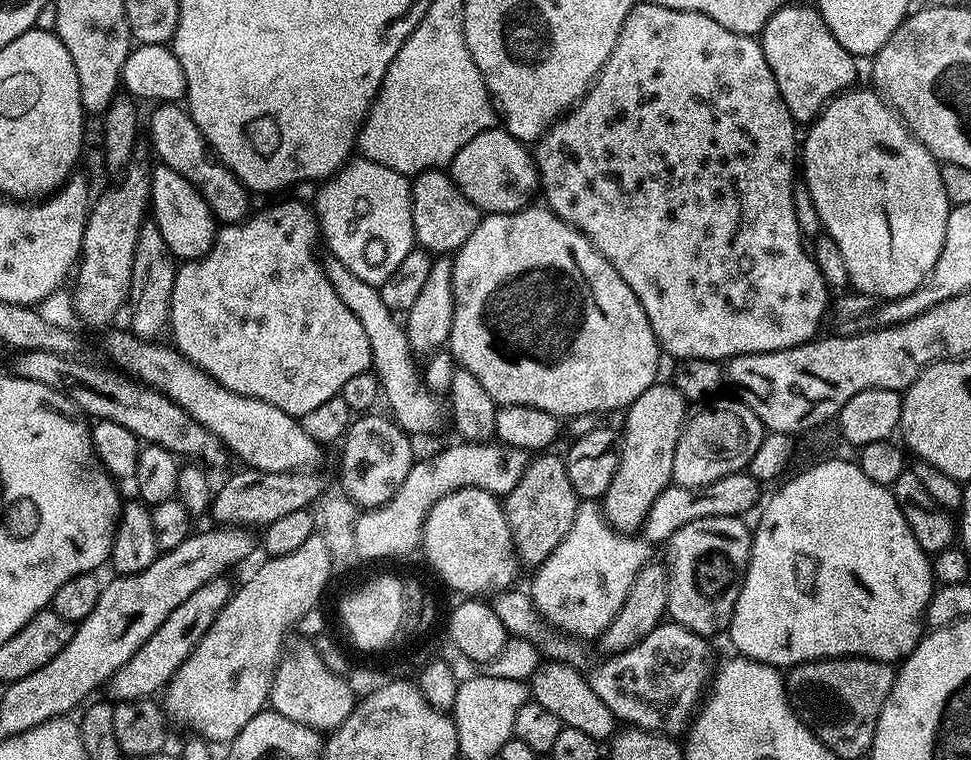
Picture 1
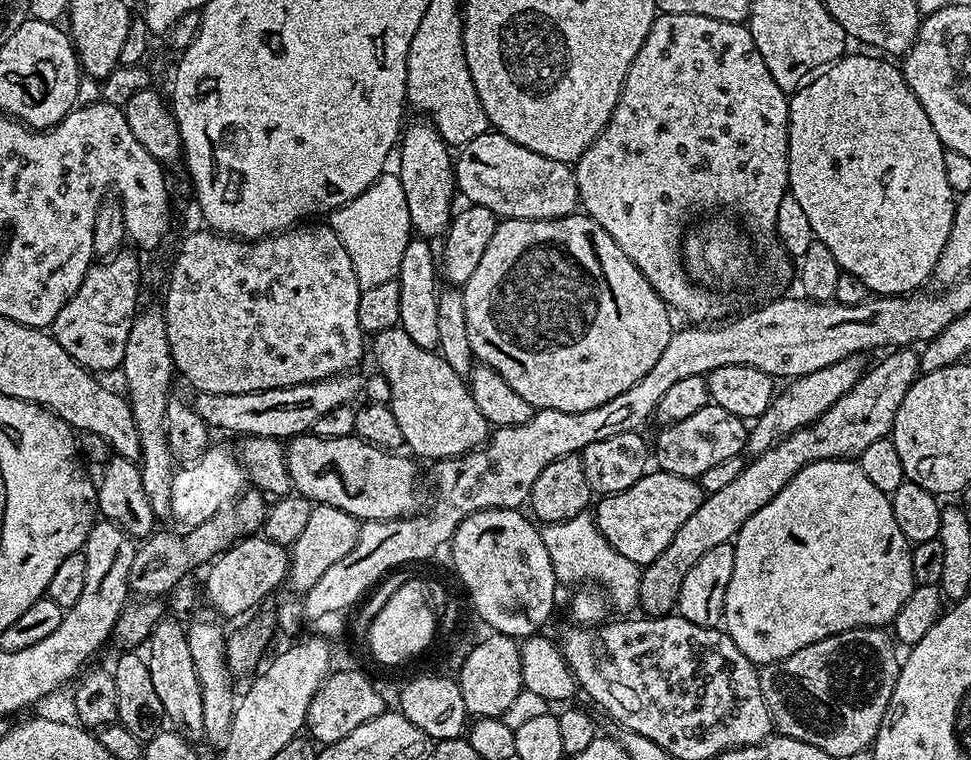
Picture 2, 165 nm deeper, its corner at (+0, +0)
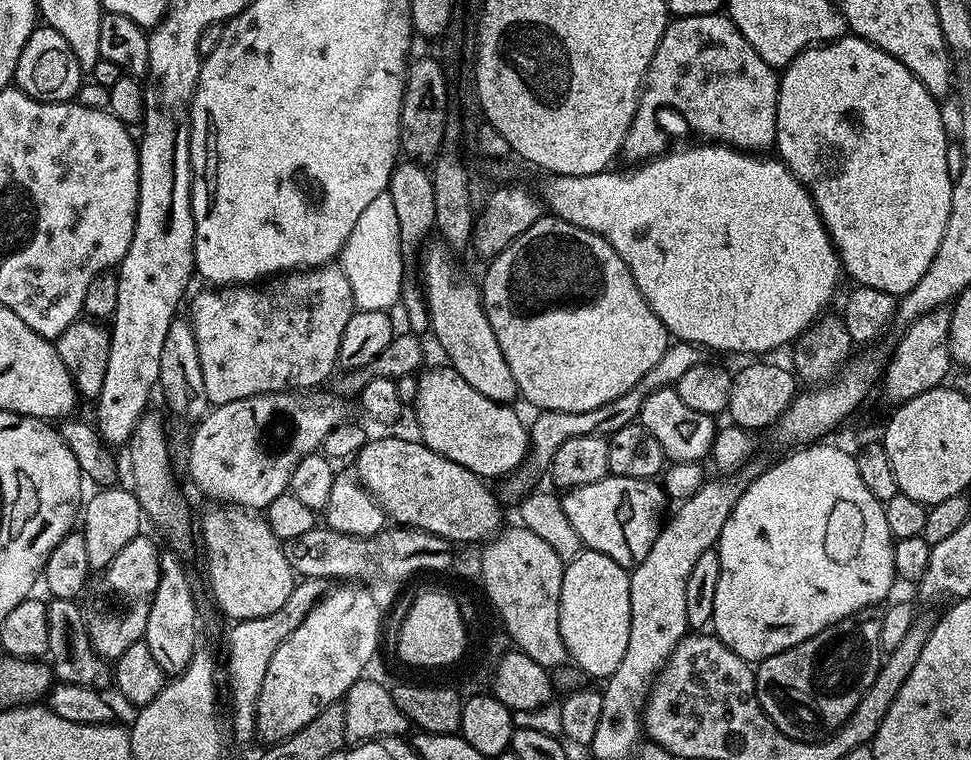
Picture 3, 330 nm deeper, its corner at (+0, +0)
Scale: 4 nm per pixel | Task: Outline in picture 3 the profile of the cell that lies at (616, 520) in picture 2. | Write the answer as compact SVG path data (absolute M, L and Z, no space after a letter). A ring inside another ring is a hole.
M611 474L598 482L590 482L590 486L567 489L560 501L581 545L606 554L627 570L637 568L642 558L650 554L650 546L654 546L665 519L664 504L664 489L655 479L622 478Z

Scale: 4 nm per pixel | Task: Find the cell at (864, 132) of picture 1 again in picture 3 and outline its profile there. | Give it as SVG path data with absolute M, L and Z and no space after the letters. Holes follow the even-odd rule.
M845 34L838 40L825 42L819 46L807 48L788 63L788 67L779 73L780 89L778 90L778 106L776 107L776 143L774 145L779 159L804 183L812 194L812 200L820 211L822 222L826 226L832 245L840 256L843 269L856 279L857 285L886 290L886 294L897 298L905 296L926 270L930 270L930 262L934 262L934 254L938 254L938 242L942 242L942 234L946 230L946 222L952 209L952 185L950 170L946 170L946 150L950 143L948 132L944 129L944 120L940 117L937 97L931 96L922 86L922 82L898 58L886 54L878 46L866 42L860 36Z

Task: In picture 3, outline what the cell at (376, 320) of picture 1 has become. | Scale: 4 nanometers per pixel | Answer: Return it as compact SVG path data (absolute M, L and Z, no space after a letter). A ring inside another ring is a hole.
M450 366L432 368L421 371L418 376L418 398L414 405L416 411L416 424L420 427L419 439L430 450L450 458L450 462L458 462L458 466L466 466L475 476L485 481L493 482L499 476L508 478L513 475L516 467L523 465L530 455L530 428L515 412L512 404L499 404L486 394L478 394L466 378L462 378Z

